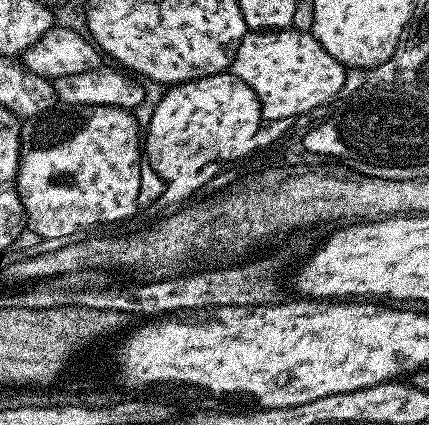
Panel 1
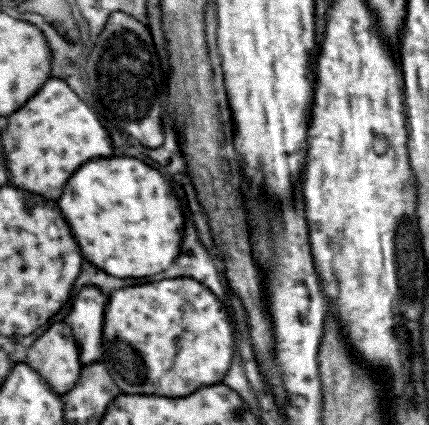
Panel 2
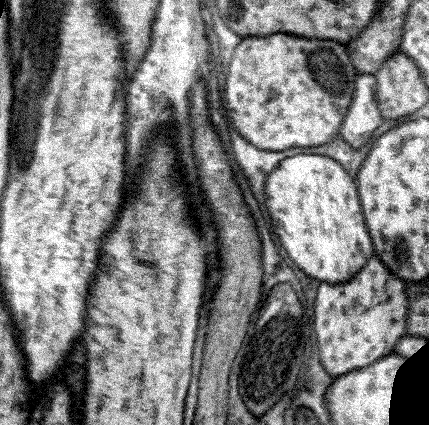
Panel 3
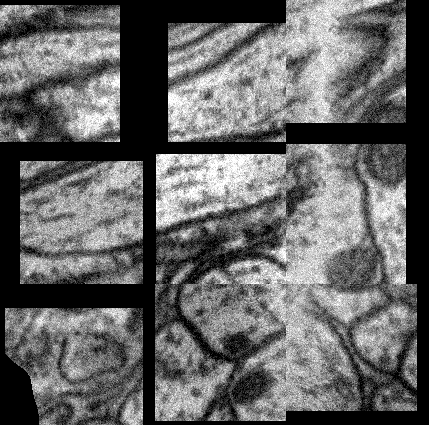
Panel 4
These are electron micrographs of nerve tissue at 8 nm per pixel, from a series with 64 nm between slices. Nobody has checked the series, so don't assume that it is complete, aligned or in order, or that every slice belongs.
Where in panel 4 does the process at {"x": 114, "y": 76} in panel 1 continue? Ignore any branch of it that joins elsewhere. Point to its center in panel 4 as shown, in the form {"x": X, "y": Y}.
{"x": 343, "y": 306}

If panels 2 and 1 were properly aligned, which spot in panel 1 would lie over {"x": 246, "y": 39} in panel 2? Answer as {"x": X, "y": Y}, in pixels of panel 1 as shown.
{"x": 397, "y": 239}

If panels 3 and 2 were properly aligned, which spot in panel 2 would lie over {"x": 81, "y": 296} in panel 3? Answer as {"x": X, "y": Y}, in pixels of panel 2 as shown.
{"x": 322, "y": 97}

